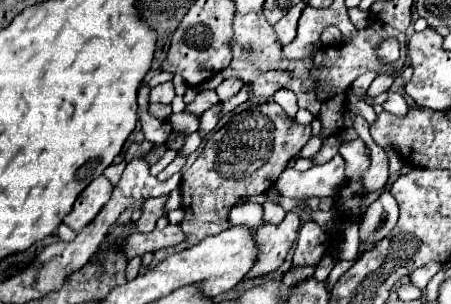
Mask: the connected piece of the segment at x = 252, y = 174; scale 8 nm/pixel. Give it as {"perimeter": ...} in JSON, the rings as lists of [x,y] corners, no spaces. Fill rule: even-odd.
{"perimeter":[[[264,102],[234,114],[228,124],[224,124],[206,142],[202,154],[196,162],[182,172],[182,210],[186,212],[182,220],[182,230],[186,240],[174,248],[164,248],[154,254],[150,266],[160,264],[170,254],[198,244],[202,238],[220,234],[230,228],[228,212],[234,202],[242,196],[264,194],[272,186],[288,162],[302,150],[302,146],[312,136],[310,124],[300,124],[290,118],[276,102]]]}

